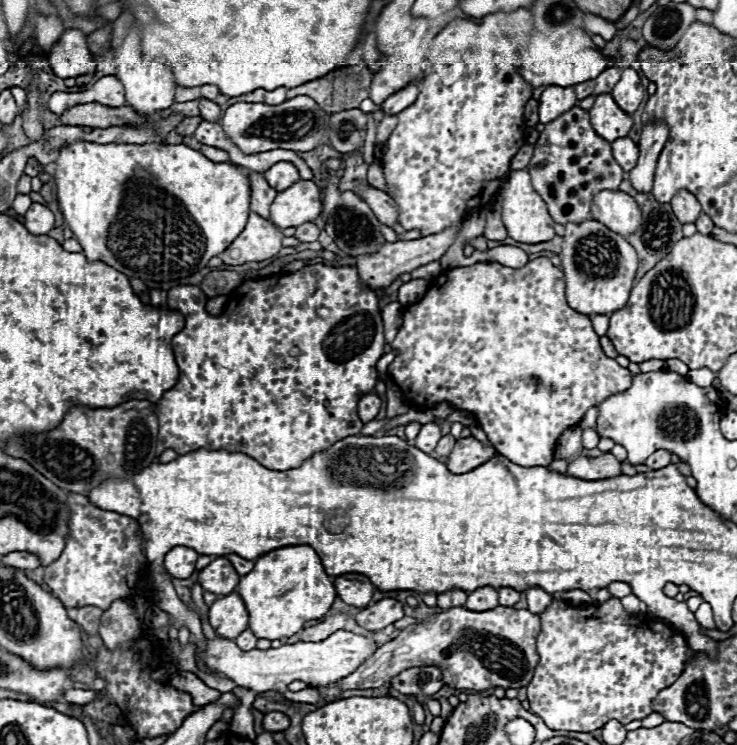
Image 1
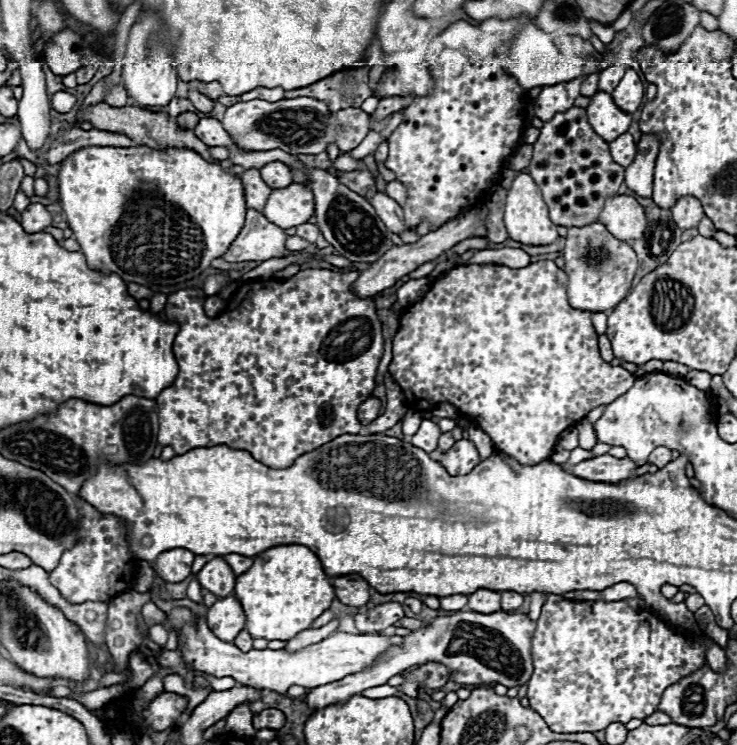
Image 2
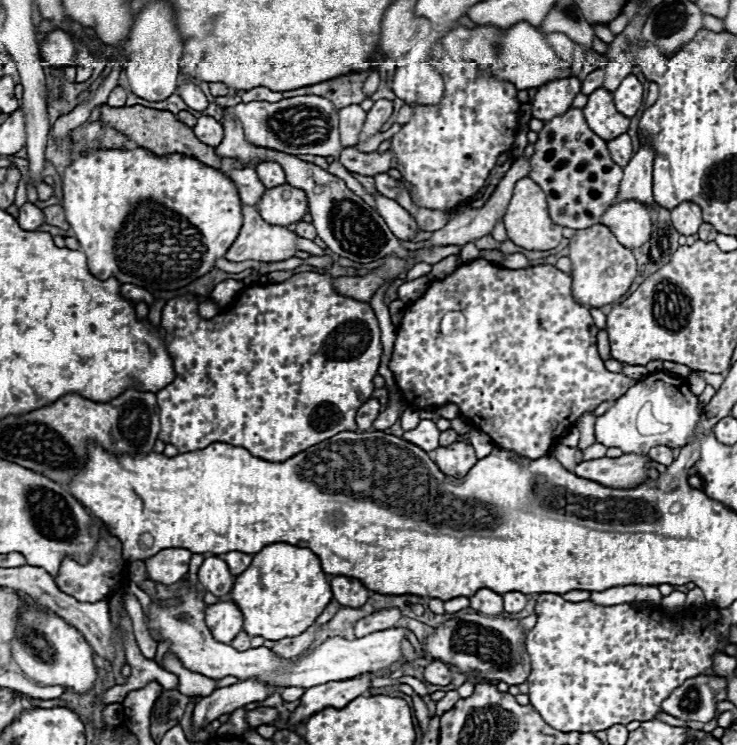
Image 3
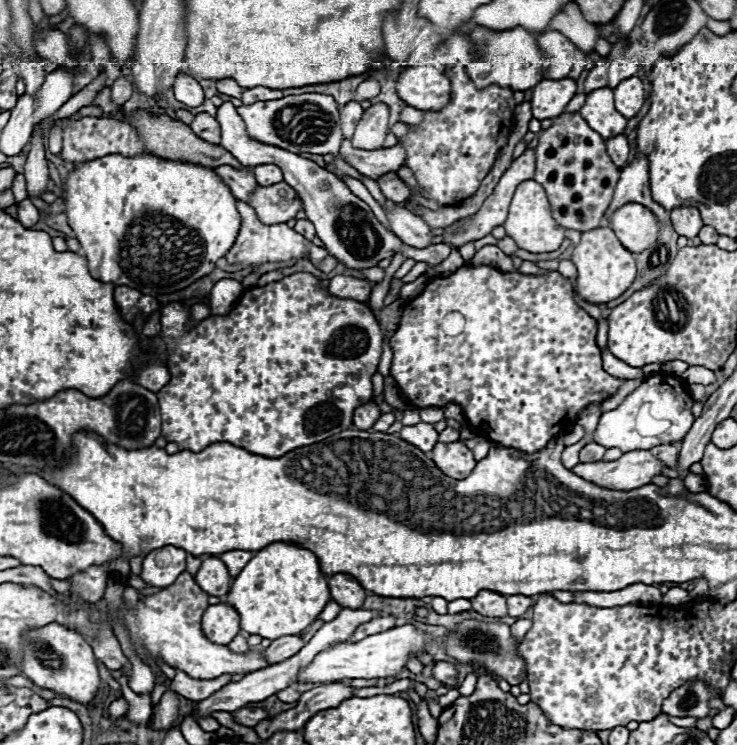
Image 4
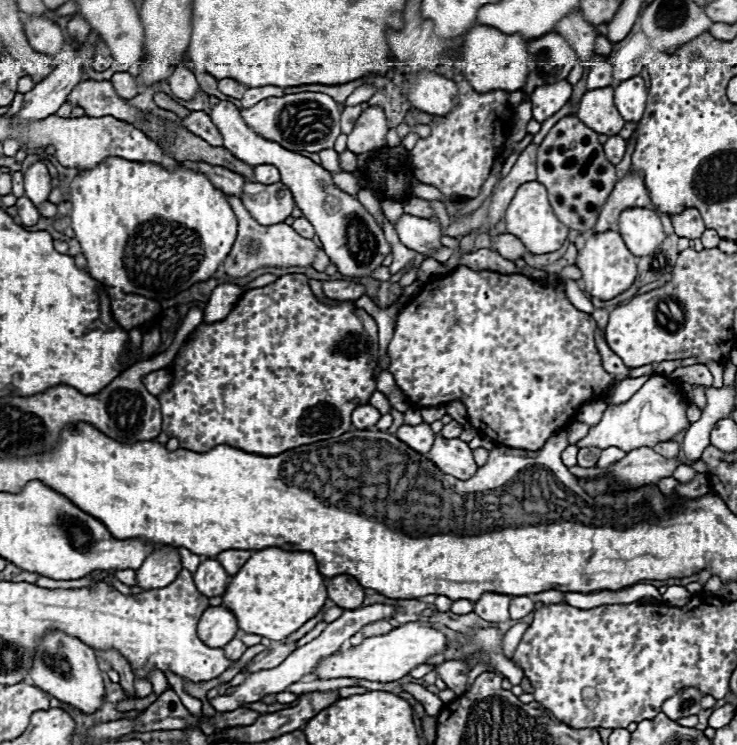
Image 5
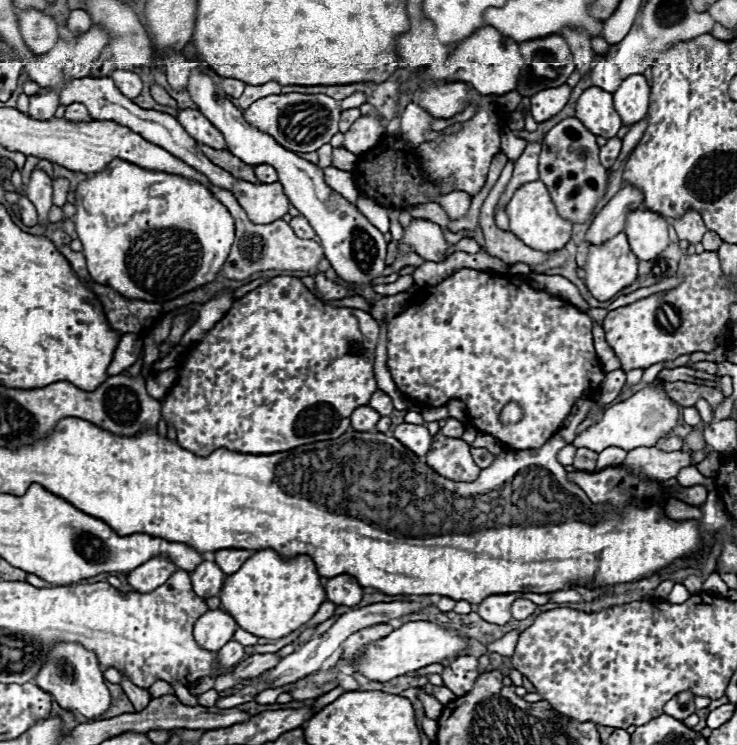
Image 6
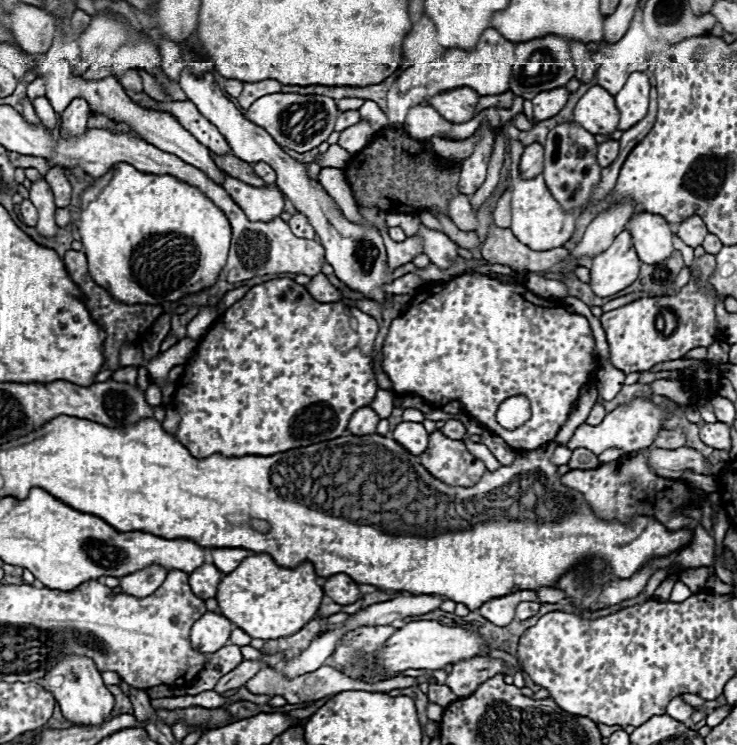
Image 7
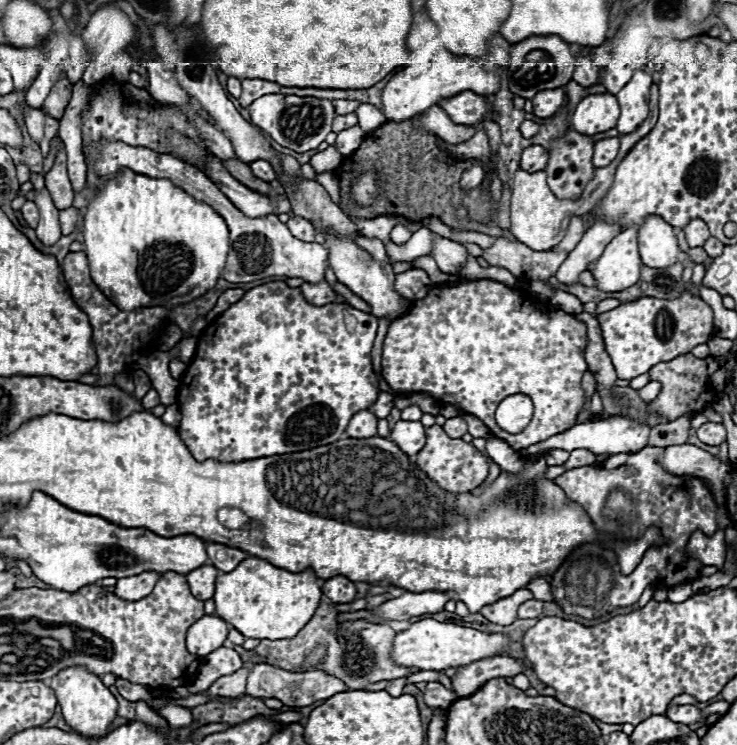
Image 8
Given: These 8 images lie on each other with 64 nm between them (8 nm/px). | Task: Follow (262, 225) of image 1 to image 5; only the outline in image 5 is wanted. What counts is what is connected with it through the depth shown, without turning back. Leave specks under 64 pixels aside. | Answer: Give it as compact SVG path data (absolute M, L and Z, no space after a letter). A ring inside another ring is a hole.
M228 196L228 202L238 218L238 236L236 242L228 254L228 258L224 260L226 266L226 274L230 276L248 276L252 270L262 268L262 266L278 266L278 268L288 268L288 266L310 266L318 246L308 240L298 236L292 226L280 222L280 224L272 224L272 226L262 226L258 224L250 212L244 208L244 204L240 202L240 198L236 196Z

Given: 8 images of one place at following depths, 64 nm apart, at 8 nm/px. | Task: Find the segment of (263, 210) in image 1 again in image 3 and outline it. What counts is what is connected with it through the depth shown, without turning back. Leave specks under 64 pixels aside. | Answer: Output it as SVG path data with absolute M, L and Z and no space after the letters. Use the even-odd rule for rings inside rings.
M242 168L242 170L230 170L228 176L236 182L238 186L238 194L242 204L246 206L256 206L260 202L260 198L266 192L266 186L260 182L258 174L254 168Z

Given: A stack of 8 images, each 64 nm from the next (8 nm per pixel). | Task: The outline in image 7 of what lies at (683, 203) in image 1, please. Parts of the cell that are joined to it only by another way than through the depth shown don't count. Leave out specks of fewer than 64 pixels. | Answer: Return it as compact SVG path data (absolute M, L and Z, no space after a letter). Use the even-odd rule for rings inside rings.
M694 214L694 216L688 216L684 222L680 222L680 224L676 226L676 234L678 234L688 246L696 248L696 246L702 244L704 236L708 234L708 230L706 230L702 218Z

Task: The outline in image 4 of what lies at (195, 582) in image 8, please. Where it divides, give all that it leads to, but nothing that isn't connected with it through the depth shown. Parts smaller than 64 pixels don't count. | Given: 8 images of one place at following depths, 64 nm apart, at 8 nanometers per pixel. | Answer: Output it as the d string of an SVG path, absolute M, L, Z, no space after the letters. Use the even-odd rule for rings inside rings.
M206 558L194 576L200 588L210 596L226 596L230 590L232 576L228 574L226 564L220 558Z

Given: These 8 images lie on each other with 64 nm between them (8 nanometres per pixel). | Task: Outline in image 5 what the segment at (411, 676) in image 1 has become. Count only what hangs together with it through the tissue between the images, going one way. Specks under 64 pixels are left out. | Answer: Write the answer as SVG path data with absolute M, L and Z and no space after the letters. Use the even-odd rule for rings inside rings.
M446 660L446 662L438 664L436 672L446 682L446 686L452 688L458 696L464 692L464 684L466 684L466 678L470 672L470 668L464 664L464 660Z

